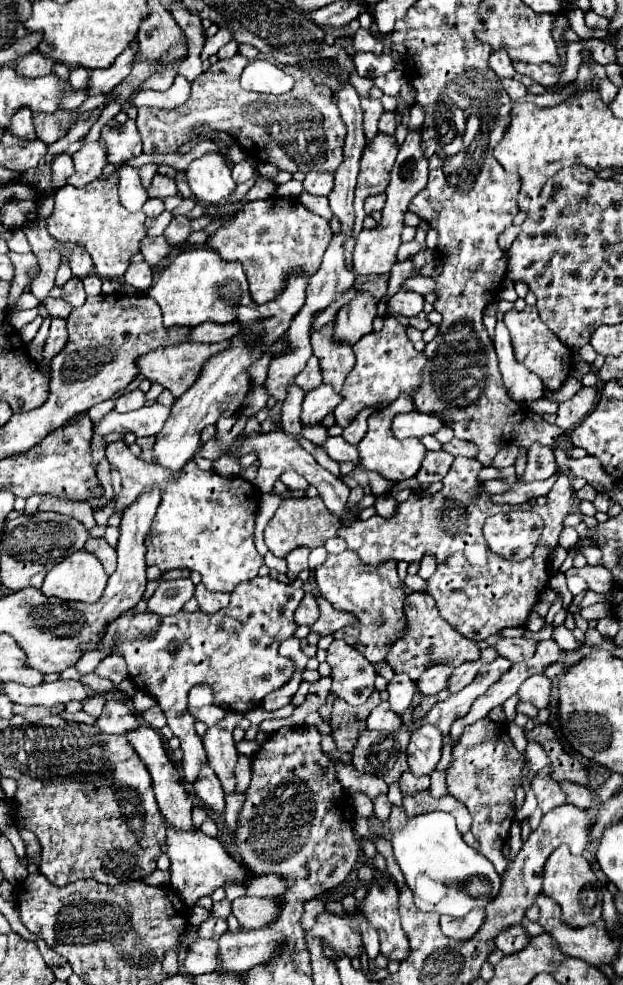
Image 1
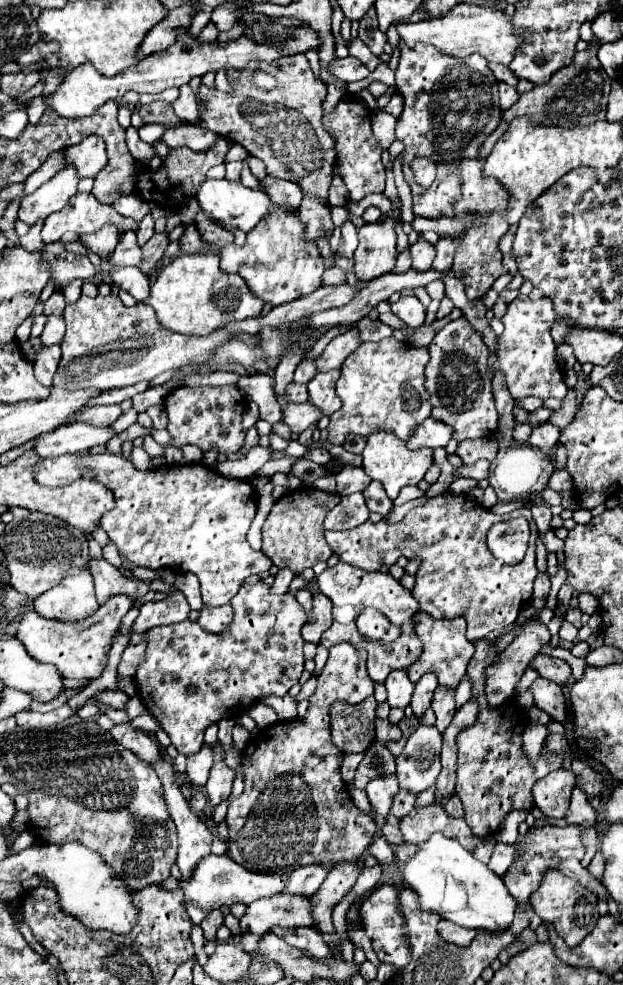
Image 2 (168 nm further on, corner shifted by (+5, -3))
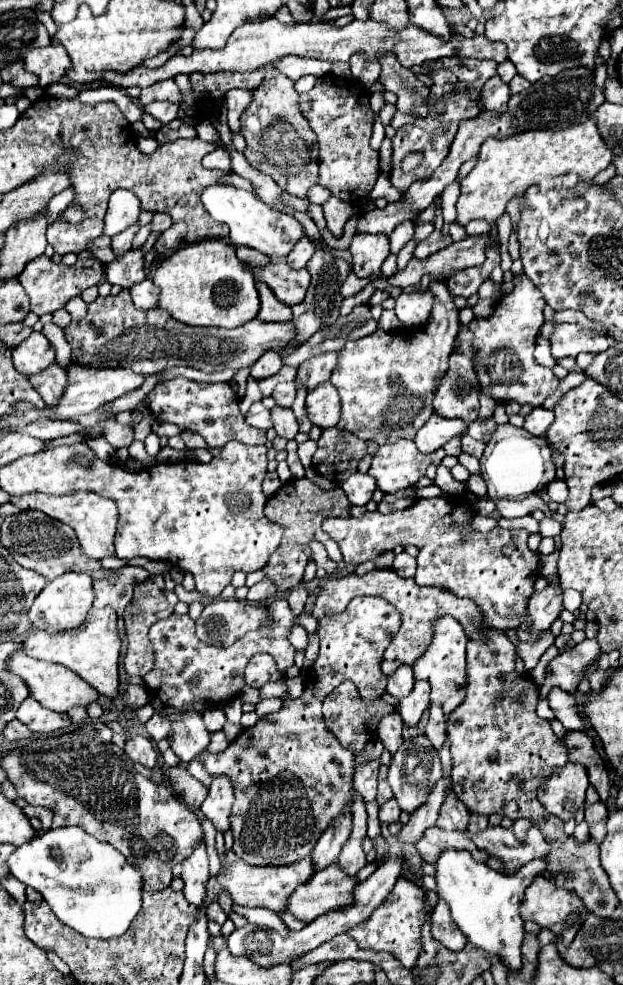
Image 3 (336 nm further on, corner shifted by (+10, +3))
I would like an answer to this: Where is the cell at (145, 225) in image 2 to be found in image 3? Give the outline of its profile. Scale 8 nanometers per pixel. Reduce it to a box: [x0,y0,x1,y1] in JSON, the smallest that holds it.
[111,223,139,257]

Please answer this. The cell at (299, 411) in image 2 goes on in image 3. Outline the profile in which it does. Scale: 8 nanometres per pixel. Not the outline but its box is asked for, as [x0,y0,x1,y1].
[271,407,297,439]

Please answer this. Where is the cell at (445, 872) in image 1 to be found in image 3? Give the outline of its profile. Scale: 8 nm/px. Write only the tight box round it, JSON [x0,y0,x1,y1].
[435,849,547,969]

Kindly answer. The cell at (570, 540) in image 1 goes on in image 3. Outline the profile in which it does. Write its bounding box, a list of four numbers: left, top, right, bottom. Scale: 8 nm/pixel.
[539,517,561,537]

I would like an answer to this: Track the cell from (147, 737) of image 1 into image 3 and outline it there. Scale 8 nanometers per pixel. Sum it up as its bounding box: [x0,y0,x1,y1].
[181,841,209,907]

